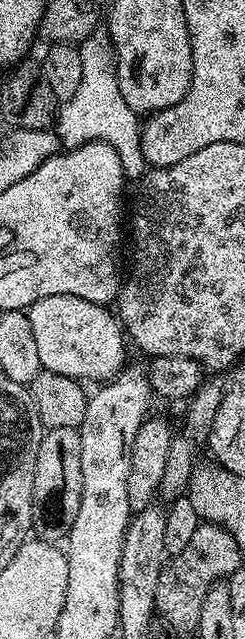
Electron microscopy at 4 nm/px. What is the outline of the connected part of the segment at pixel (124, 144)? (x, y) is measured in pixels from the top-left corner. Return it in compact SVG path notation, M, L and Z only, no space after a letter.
M80 55L82 57L82 85L78 85L78 93L70 97L59 108L55 118L54 130L60 136L61 144L71 149L81 147L84 143L108 143L115 151L122 151L122 165L130 169L127 178L139 180L145 174L146 164L140 132L142 123L137 112L126 105L126 97L122 97L122 89L118 85L118 77L112 79L116 72L116 56L108 59L108 71L104 71L104 55Z

